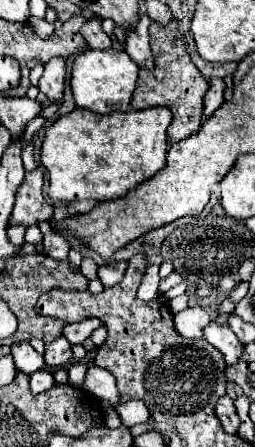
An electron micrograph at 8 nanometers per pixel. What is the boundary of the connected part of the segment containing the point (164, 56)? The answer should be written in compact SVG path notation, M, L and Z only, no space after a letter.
M170 19L168 25L152 23L150 25L150 45L154 55L154 69L140 69L138 87L132 97L132 109L148 109L148 107L170 107L172 109L172 123L168 127L168 141L176 143L184 137L198 131L202 123L202 97L208 91L208 81L192 63L190 55L186 53L184 35L178 31L178 21Z

